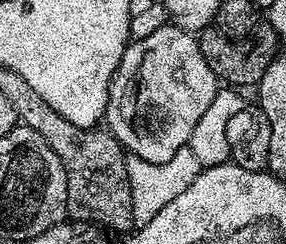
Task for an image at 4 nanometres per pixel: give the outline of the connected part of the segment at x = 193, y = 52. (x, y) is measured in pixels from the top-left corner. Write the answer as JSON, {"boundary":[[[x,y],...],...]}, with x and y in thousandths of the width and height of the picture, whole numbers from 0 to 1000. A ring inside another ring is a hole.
{"boundary":[[[591,102],[524,135],[524,152],[451,172],[378,352],[360,500],[448,635],[476,635],[528,668],[594,660],[622,611],[654,602],[664,545],[678,545],[678,512],[692,512],[692,496],[706,496],[706,463],[734,447],[734,414],[748,414],[759,369],[755,303],[734,283],[720,234],[706,234],[696,156],[668,127]]]}

